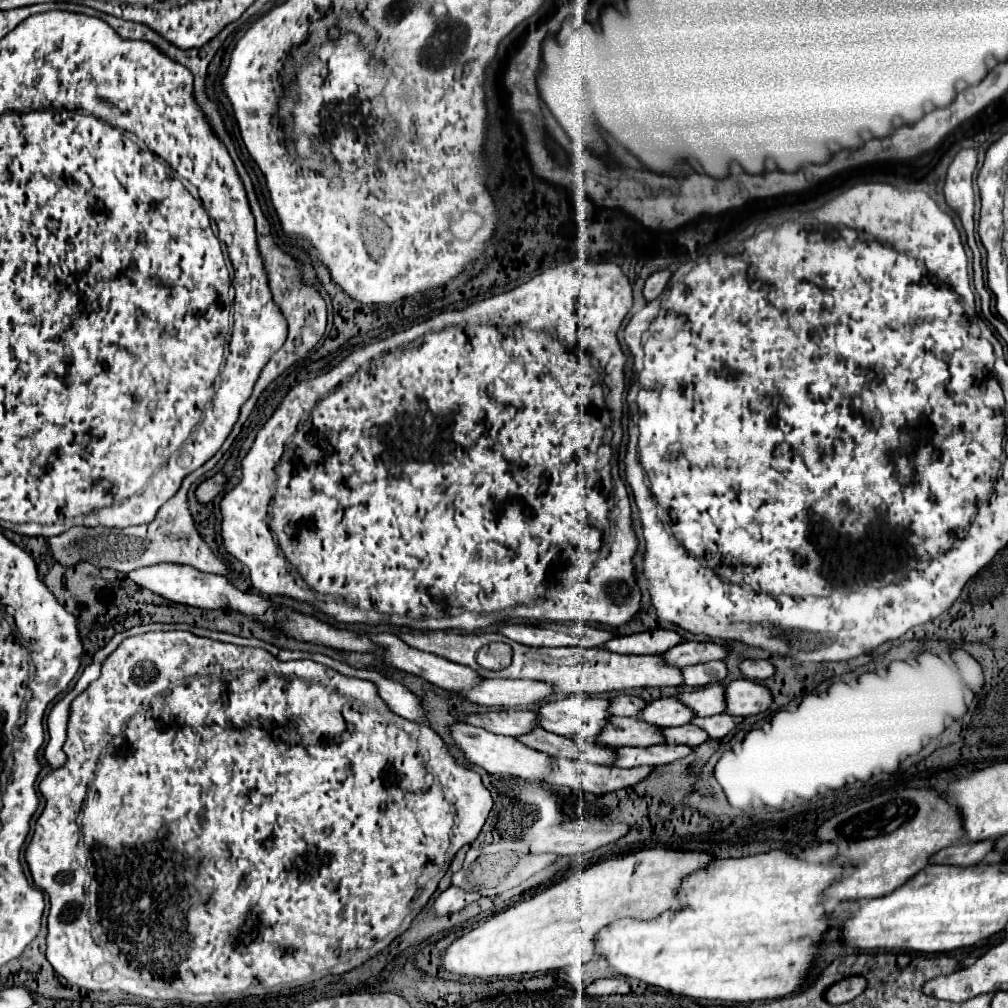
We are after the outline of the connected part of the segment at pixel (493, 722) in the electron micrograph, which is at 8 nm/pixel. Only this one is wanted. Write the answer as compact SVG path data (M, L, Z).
M500 710L500 712L486 712L468 716L466 724L480 726L488 732L502 734L502 736L522 736L538 728L538 716L530 710Z

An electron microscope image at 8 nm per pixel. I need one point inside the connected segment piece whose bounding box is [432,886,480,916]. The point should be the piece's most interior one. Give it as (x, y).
(454, 899)

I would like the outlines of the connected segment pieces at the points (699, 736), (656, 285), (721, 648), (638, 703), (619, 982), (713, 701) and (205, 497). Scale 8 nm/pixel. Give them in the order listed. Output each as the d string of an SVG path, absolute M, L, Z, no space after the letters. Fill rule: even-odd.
M684 724L678 728L664 728L662 734L668 744L686 744L686 746L700 746L710 738L702 728L696 728L694 724Z
M660 270L660 272L654 272L648 280L646 280L646 286L644 286L644 298L650 302L654 300L656 296L662 294L662 290L666 288L668 280L670 280L672 272L670 270Z
M684 642L674 648L670 648L664 658L668 664L676 664L678 668L692 666L692 664L702 664L702 662L712 662L712 660L726 660L730 654L728 646L716 644L716 642Z
M622 694L622 696L610 698L610 712L614 716L638 716L644 708L646 708L646 702L638 696Z
M598 978L588 986L590 996L604 996L604 994L628 994L630 982L624 978Z
M712 684L676 694L676 698L692 708L698 716L714 716L724 712L724 684Z
M214 474L212 478L206 478L198 488L196 488L196 500L200 504L208 504L218 492L222 492L226 484L226 476L224 474Z

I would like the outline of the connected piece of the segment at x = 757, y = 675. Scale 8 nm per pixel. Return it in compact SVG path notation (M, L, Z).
M744 660L740 664L740 670L750 680L766 680L776 672L768 660Z

